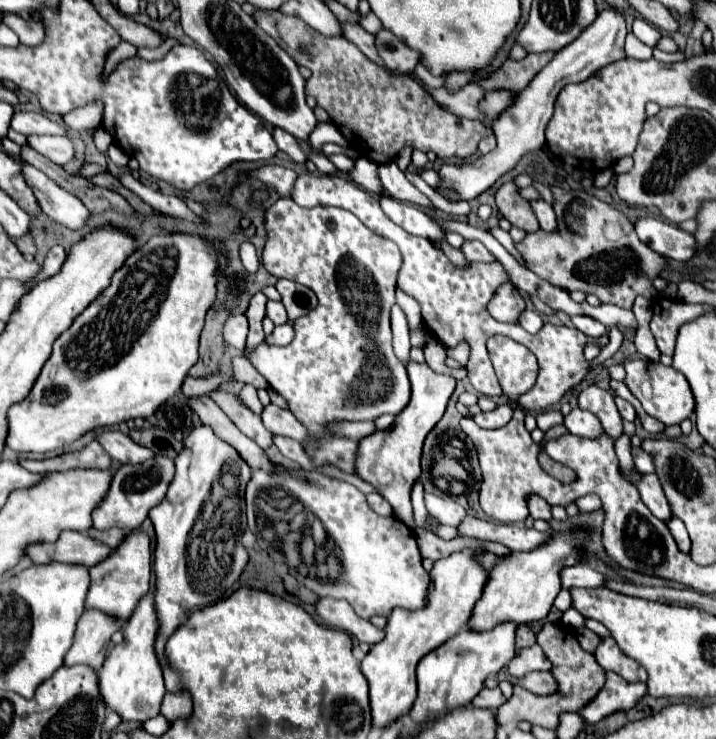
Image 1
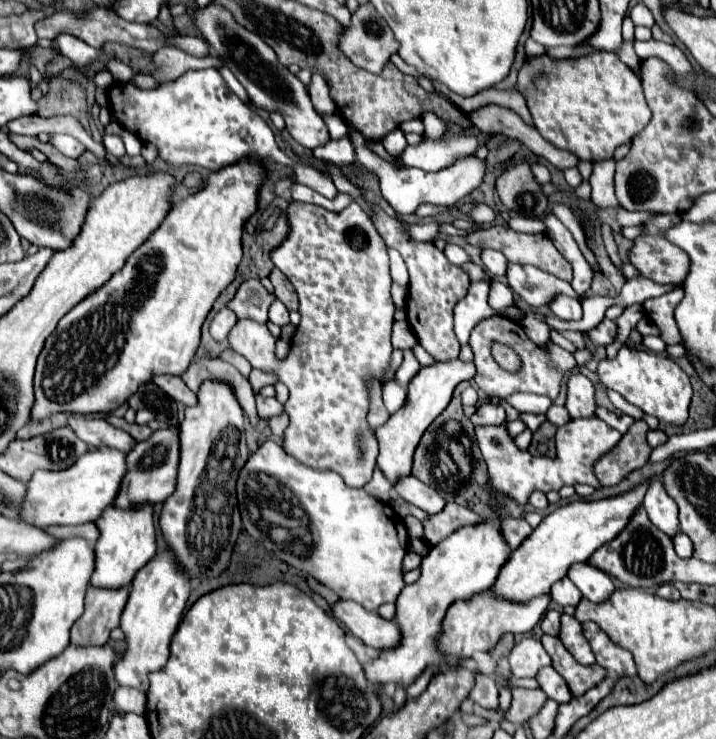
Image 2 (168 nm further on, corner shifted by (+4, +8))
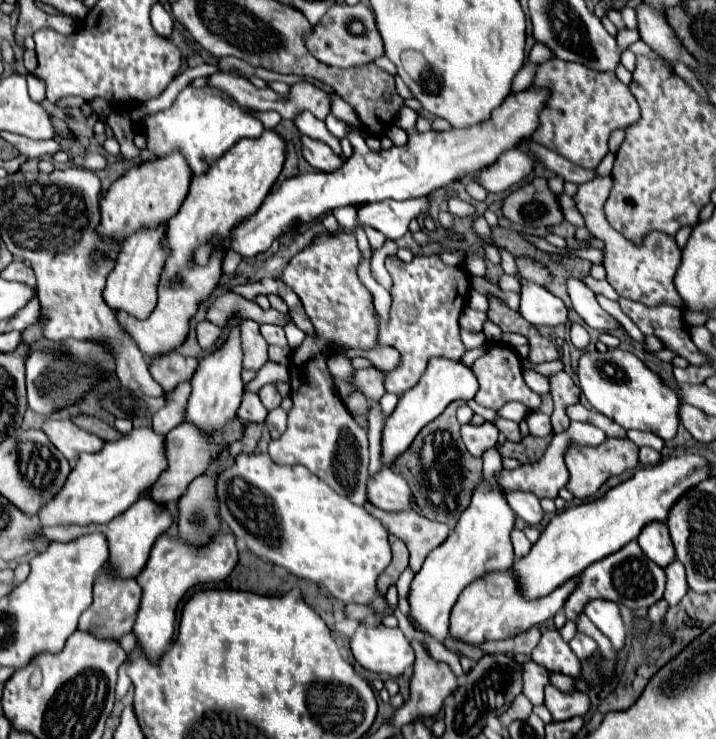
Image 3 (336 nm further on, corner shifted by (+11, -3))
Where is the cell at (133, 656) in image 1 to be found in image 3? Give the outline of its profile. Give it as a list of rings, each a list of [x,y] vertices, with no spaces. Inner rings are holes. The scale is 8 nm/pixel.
[[[220,532],[220,536],[216,536],[216,540],[212,540],[212,544],[208,544],[208,548],[202,548],[200,552],[192,552],[192,548],[180,544],[180,540],[176,538],[160,536],[156,540],[150,552],[148,564],[136,578],[142,588],[142,600],[140,600],[136,622],[132,628],[136,636],[136,644],[142,648],[142,652],[152,664],[160,660],[162,652],[172,642],[176,608],[178,608],[178,602],[184,598],[184,594],[194,586],[206,586],[206,584],[226,580],[228,574],[234,570],[236,562],[238,562],[238,550],[232,534]]]

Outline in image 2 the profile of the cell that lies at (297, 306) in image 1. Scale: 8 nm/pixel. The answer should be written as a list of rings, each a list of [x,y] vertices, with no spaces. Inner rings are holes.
[[[273,269],[271,275],[269,275],[273,287],[275,287],[275,295],[277,299],[289,309],[289,311],[297,311],[299,307],[299,299],[297,299],[297,293],[291,285],[291,281],[287,281],[287,277],[279,271],[279,269]]]

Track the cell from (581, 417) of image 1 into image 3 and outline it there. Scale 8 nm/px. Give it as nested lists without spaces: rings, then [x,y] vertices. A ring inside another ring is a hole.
[[[532,412],[528,416],[528,428],[532,436],[548,436],[552,434],[552,424],[550,424],[550,416],[542,414],[542,412]]]

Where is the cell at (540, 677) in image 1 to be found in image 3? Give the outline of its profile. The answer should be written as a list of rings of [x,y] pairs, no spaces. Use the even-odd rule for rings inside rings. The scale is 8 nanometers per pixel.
[[[546,686],[544,690],[544,704],[552,714],[552,720],[568,720],[572,716],[584,716],[590,708],[586,692],[564,694],[552,686]]]

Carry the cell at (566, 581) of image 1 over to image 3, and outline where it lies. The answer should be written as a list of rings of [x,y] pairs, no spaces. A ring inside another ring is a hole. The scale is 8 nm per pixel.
[[[588,600],[584,614],[610,638],[614,648],[622,648],[626,640],[626,628],[618,612],[618,604],[610,600]]]

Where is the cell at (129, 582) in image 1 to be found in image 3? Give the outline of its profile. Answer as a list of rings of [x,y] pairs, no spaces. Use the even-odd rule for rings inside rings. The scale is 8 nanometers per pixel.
[[[140,498],[136,504],[132,504],[132,508],[128,508],[126,512],[122,512],[120,516],[116,516],[114,520],[110,520],[108,524],[92,524],[92,526],[74,526],[74,528],[42,528],[42,534],[48,540],[60,540],[60,542],[70,542],[76,540],[84,534],[92,534],[92,532],[102,532],[108,540],[108,562],[106,568],[110,568],[112,572],[116,572],[116,578],[136,578],[138,572],[146,566],[150,550],[156,542],[156,538],[170,528],[172,524],[172,516],[164,506],[158,506],[156,502],[148,500],[148,498]]]

